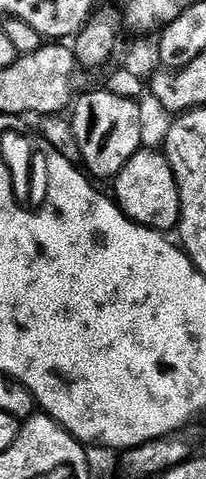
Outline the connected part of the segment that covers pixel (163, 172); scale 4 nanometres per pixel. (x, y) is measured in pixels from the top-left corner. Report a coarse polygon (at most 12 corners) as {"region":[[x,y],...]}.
{"region":[[141,150],[115,177],[136,224],[171,233],[180,184],[160,150]]}

